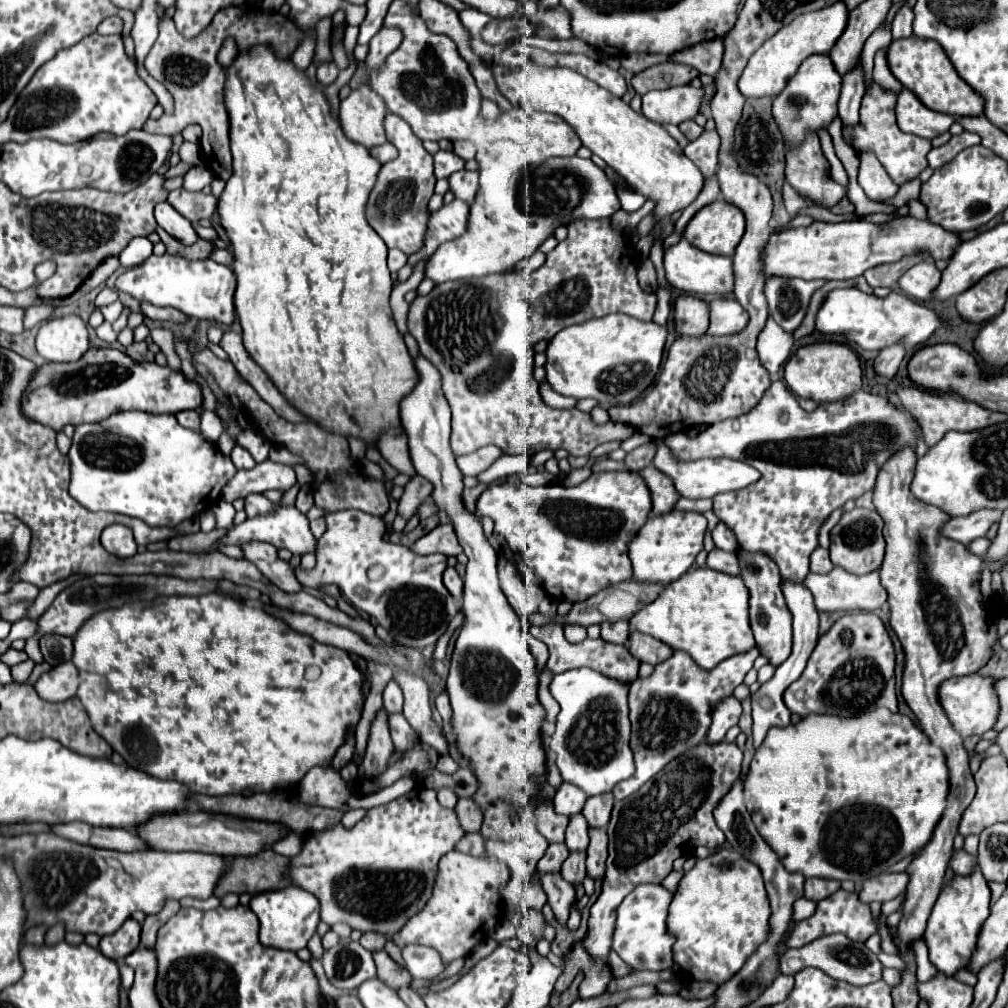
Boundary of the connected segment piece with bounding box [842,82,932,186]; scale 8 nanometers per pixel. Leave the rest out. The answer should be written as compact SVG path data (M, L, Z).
M872 82L872 86L866 90L866 94L862 98L858 126L844 126L842 128L842 138L858 154L862 154L862 152L876 154L876 158L880 160L880 164L886 168L888 176L898 186L902 186L904 182L910 182L910 180L918 178L920 172L928 166L926 154L928 154L928 150L932 146L930 146L930 140L918 138L914 134L906 134L906 132L902 132L898 128L896 114L894 114L896 98L898 98L898 94L894 94L892 90L882 90L882 86L878 86L876 82Z

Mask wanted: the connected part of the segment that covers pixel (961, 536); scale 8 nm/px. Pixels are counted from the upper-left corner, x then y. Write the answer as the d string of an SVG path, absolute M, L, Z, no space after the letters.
M978 510L970 516L958 516L958 518L950 518L946 522L946 526L942 526L940 534L944 538L950 538L954 542L962 542L968 544L974 538L982 538L986 536L988 528L1000 520L1000 510Z

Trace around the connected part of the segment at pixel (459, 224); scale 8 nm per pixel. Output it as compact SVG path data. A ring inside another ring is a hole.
M454 198L450 204L444 204L440 210L430 214L424 248L418 254L410 256L407 264L414 266L418 260L432 256L442 242L454 240L460 234L464 234L466 224L468 224L468 206L466 206L466 202Z

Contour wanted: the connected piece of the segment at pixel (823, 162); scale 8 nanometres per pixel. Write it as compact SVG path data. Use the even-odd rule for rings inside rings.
M808 132L806 138L796 146L796 148L788 148L786 150L786 182L798 192L798 196L804 196L806 200L812 200L814 204L822 206L822 208L832 208L834 204L838 204L844 198L844 188L838 186L830 176L828 176L828 160L824 158L822 150L820 150L820 140L814 132Z

